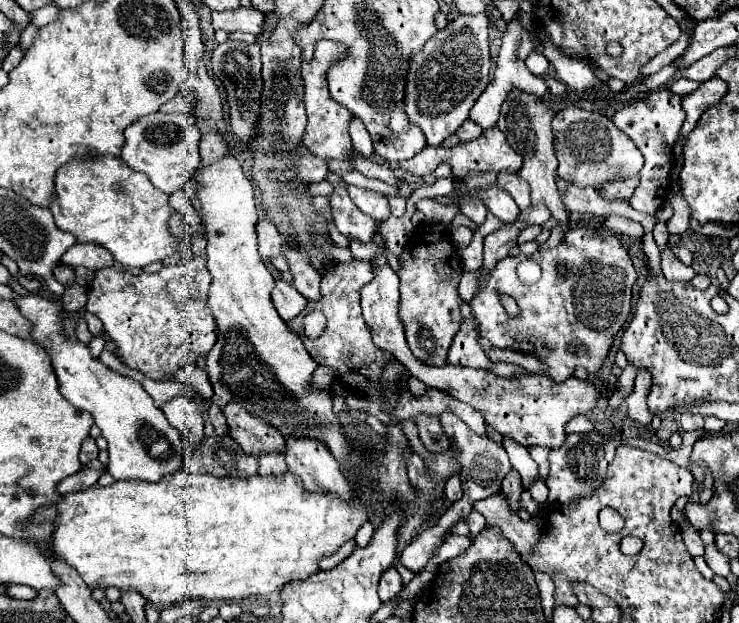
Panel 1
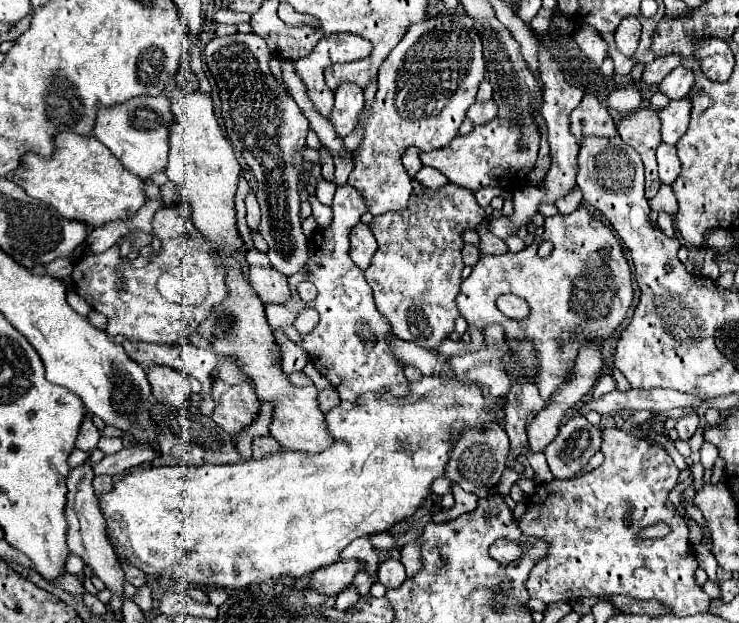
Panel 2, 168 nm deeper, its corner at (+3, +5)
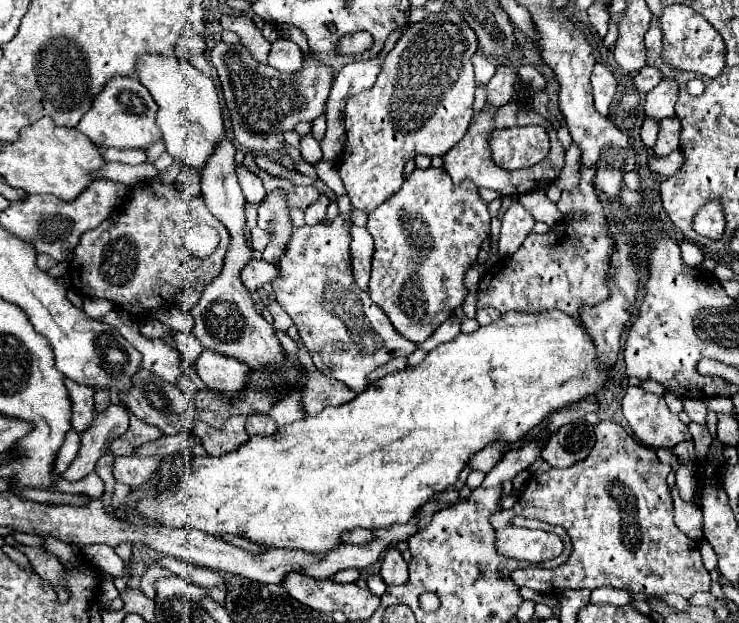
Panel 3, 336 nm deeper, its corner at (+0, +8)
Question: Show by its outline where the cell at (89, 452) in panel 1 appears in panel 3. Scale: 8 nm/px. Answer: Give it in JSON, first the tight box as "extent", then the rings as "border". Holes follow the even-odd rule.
{"extent":[64,379,94,433],"border":[[[64,379],[64,385],[72,401],[72,427],[82,433],[94,419],[94,389],[72,379]]]}

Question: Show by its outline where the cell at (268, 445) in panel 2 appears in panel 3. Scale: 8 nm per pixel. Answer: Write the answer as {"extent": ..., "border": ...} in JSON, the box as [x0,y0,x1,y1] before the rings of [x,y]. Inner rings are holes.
{"extent":[246,415,276,435],"border":[[[250,415],[246,419],[246,431],[248,435],[272,435],[276,431],[276,423],[268,415]]]}

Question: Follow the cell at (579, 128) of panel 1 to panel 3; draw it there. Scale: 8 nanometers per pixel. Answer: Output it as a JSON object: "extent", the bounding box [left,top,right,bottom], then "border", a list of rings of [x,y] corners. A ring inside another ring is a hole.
{"extent":[592,63,616,117],"border":[[[596,63],[594,65],[594,71],[592,71],[592,89],[594,89],[594,105],[596,105],[596,111],[602,113],[604,117],[608,115],[608,109],[610,109],[610,103],[614,99],[614,93],[616,93],[616,79],[614,75],[608,71],[606,65],[602,63]]]}

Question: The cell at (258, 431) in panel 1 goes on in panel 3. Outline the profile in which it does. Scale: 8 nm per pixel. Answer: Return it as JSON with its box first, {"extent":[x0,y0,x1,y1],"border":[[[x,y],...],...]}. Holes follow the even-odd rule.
{"extent":[196,349,248,399],"border":[[[204,349],[196,361],[196,371],[206,383],[206,387],[216,389],[226,399],[232,399],[238,397],[242,391],[248,365],[234,357],[226,357],[222,353]]]}

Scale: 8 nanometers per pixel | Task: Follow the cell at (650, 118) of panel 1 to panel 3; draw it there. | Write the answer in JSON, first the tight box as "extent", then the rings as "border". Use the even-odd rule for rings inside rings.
{"extent":[648,149,684,175],"border":[[[680,149],[673,151],[669,156],[664,157],[664,159],[656,159],[652,153],[648,155],[648,167],[650,171],[654,173],[660,173],[660,175],[674,175],[676,171],[680,171],[680,167],[684,165],[684,156]]]}

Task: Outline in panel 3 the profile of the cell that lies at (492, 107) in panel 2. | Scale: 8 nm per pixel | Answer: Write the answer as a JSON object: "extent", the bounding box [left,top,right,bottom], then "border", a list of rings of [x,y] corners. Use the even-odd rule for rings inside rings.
{"extent":[486,65,518,105],"border":[[[500,65],[496,69],[496,75],[488,81],[486,91],[488,91],[488,103],[492,105],[506,105],[512,99],[512,87],[518,79],[518,73],[512,65]]]}

